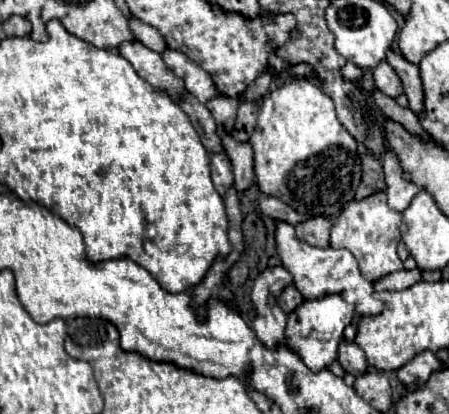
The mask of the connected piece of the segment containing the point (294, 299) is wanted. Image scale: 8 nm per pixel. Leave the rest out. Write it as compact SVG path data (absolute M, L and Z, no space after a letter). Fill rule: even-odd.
M288 286L288 288L280 294L280 298L278 298L278 304L280 304L280 308L284 310L284 314L292 314L302 302L304 302L304 298L302 298L302 294L296 290L296 286Z

